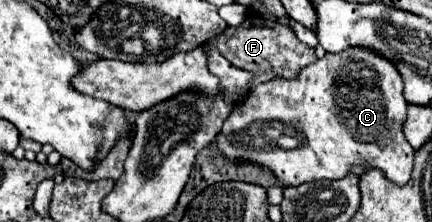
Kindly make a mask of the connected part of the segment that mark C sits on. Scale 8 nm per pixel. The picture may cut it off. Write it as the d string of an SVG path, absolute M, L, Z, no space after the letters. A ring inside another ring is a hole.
M351 46L337 54L327 52L321 60L305 66L293 80L275 76L269 82L257 84L229 114L215 144L227 162L253 164L269 170L283 186L301 186L323 178L337 180L353 172L355 166L367 170L381 168L395 184L407 184L413 170L415 150L401 132L405 114L407 100L403 96L403 78L397 66L371 48ZM281 142L297 142L297 148L281 148Z

